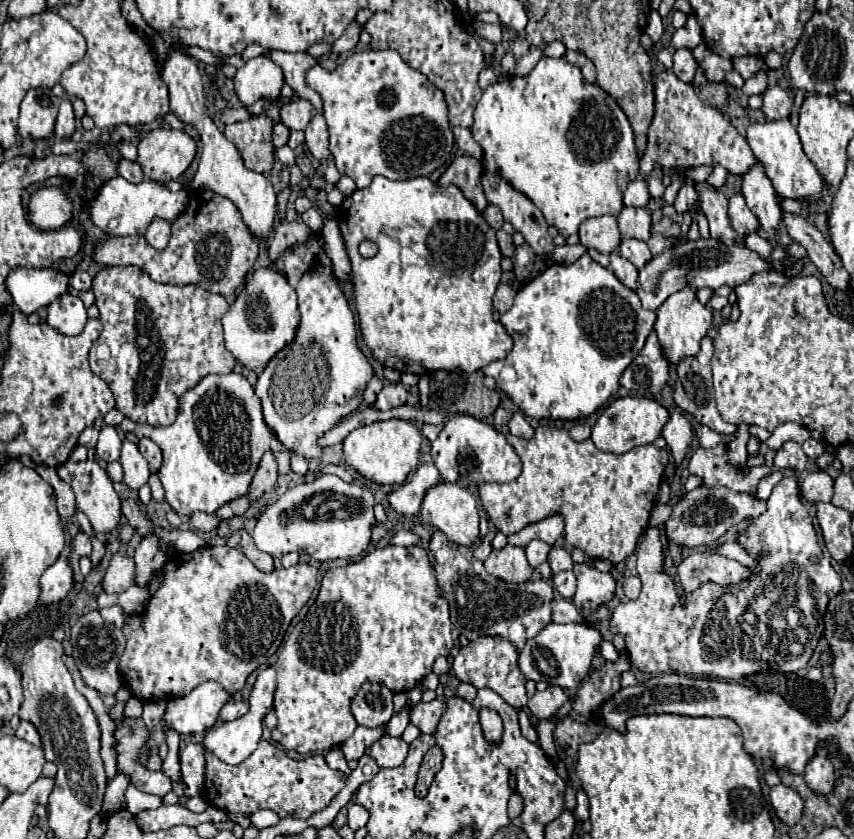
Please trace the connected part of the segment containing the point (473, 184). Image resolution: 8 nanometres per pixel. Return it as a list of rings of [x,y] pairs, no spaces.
[[[461,155],[457,159],[453,159],[453,163],[447,167],[447,171],[439,177],[439,185],[457,185],[463,195],[483,213],[485,207],[489,205],[485,195],[483,195],[483,187],[479,181],[479,175],[483,171],[483,163],[477,161],[475,157],[469,155]]]

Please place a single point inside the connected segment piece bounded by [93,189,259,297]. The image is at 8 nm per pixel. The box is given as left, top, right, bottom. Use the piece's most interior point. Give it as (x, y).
(210, 246)

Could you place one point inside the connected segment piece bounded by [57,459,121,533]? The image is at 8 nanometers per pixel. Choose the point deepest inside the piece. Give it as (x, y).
(96, 497)

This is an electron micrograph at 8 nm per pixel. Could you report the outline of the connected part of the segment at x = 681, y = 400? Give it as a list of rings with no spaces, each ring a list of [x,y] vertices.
[[[703,337],[701,341],[701,351],[695,357],[687,357],[677,365],[677,383],[675,383],[675,403],[693,419],[697,419],[701,425],[707,425],[715,433],[721,435],[731,435],[735,433],[735,425],[727,423],[721,419],[717,405],[715,405],[715,391],[713,391],[713,381],[711,381],[711,357],[713,357],[713,341],[711,337]]]

